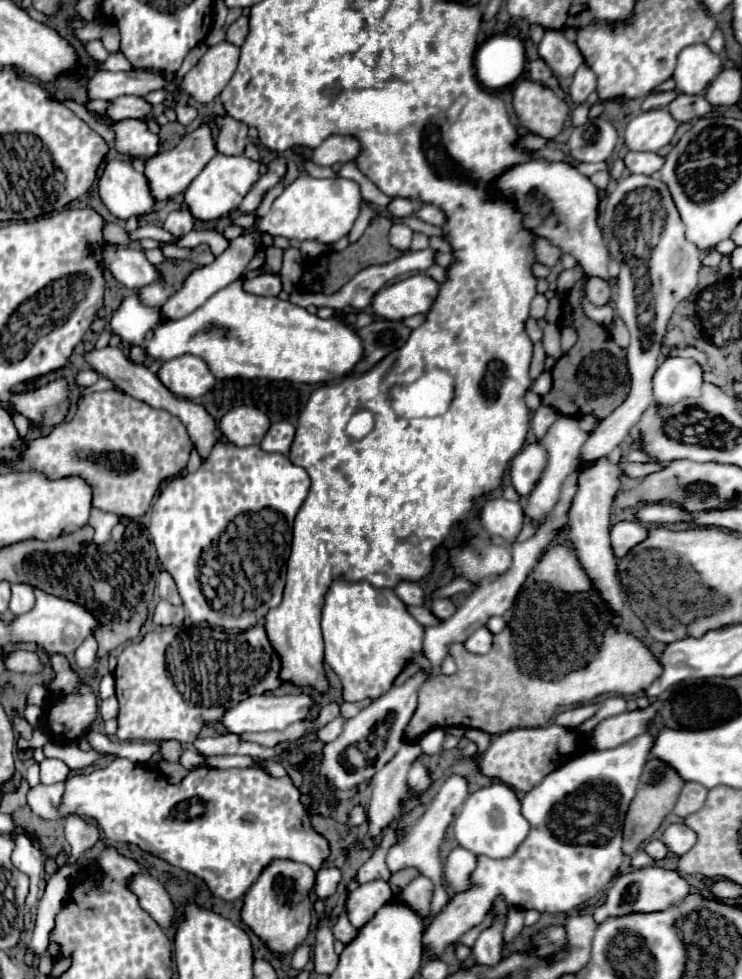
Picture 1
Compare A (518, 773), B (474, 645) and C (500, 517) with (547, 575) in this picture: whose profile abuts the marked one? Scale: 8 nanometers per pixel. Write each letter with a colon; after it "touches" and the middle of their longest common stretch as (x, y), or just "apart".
A: touches (521, 727)
B: touches (479, 653)
C: apart

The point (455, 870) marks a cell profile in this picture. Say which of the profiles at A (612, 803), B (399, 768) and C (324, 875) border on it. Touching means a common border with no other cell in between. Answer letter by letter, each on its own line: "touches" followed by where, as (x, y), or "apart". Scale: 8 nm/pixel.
A: touches (470, 879)
B: apart
C: apart

